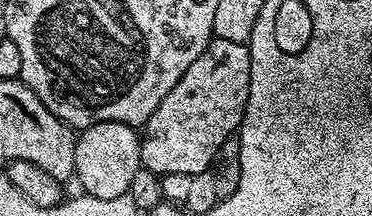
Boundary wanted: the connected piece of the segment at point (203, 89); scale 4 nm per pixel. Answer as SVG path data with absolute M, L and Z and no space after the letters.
M213 38L144 123L140 140L141 167L161 176L170 172L205 173L216 158L218 148L239 131L249 96L247 45Z

